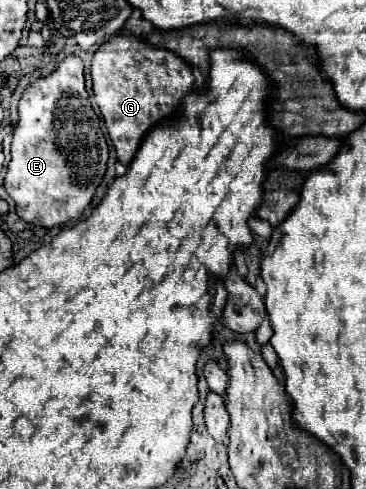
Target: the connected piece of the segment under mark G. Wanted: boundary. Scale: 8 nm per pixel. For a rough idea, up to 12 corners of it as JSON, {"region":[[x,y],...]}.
{"region":[[137,36],[93,56],[95,102],[117,160],[173,118],[191,66]]}

